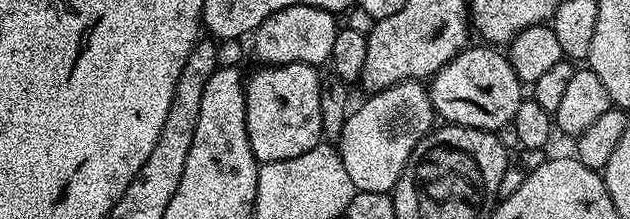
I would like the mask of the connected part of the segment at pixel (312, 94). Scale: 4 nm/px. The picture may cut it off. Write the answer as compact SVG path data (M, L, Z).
M291 63L258 68L258 73L248 74L245 81L245 110L247 111L247 139L258 162L295 159L322 144L319 87L322 74L312 65Z

